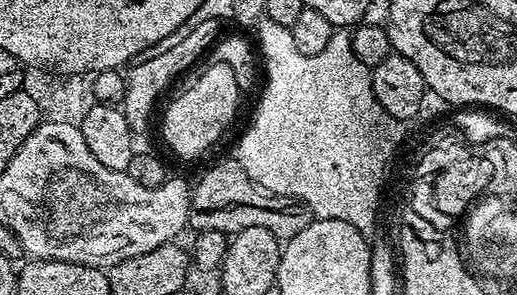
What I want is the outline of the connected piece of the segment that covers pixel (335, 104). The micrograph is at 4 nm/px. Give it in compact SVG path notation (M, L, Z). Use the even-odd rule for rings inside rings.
M266 18L261 19L261 24L256 28L256 36L258 56L262 61L262 88L264 84L264 93L261 94L260 101L256 104L256 113L253 114L248 129L241 134L240 141L236 144L234 159L242 166L242 170L246 170L249 178L260 188L265 188L267 192L273 192L276 196L293 196L295 200L301 200L306 206L310 206L313 217L322 220L350 222L350 226L354 226L354 230L358 230L363 236L371 237L377 231L377 226L372 223L372 213L381 169L384 169L384 163L389 153L398 152L401 147L400 139L404 136L405 125L394 119L393 116L386 115L378 102L378 98L374 98L371 71L354 54L352 38L347 31L333 31L330 46L326 50L322 50L322 54L314 54L313 56L301 54L298 51L298 46L294 46L294 34L291 28L278 26L278 22L270 22Z

